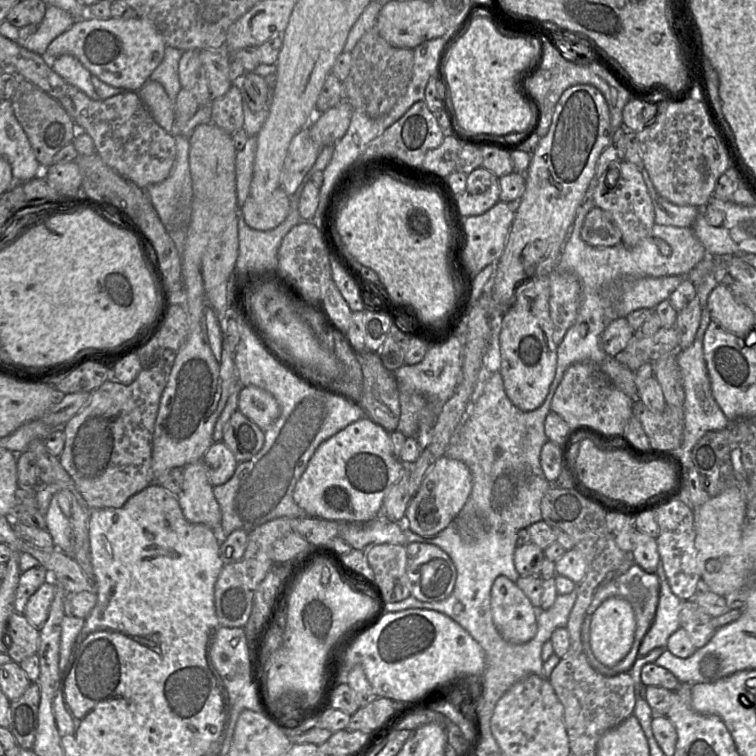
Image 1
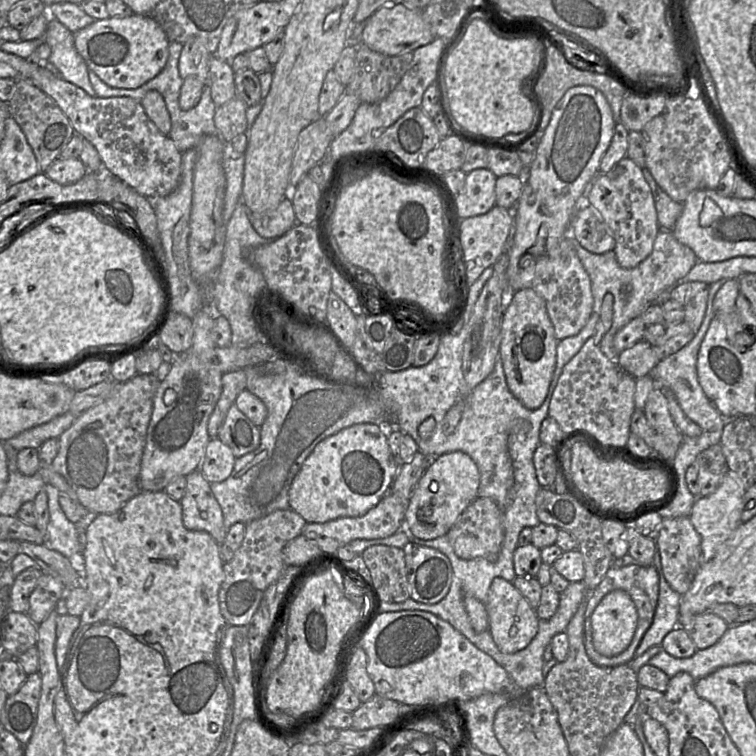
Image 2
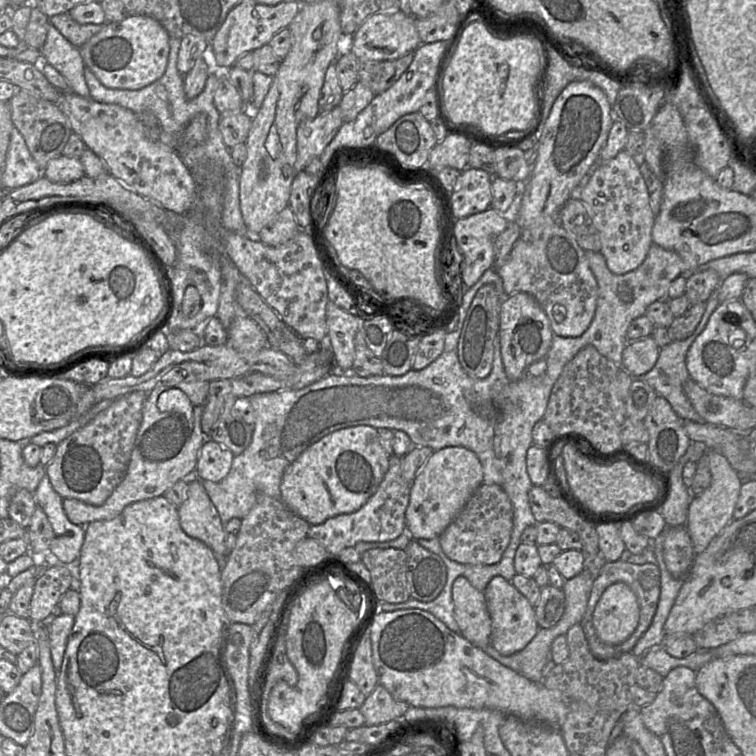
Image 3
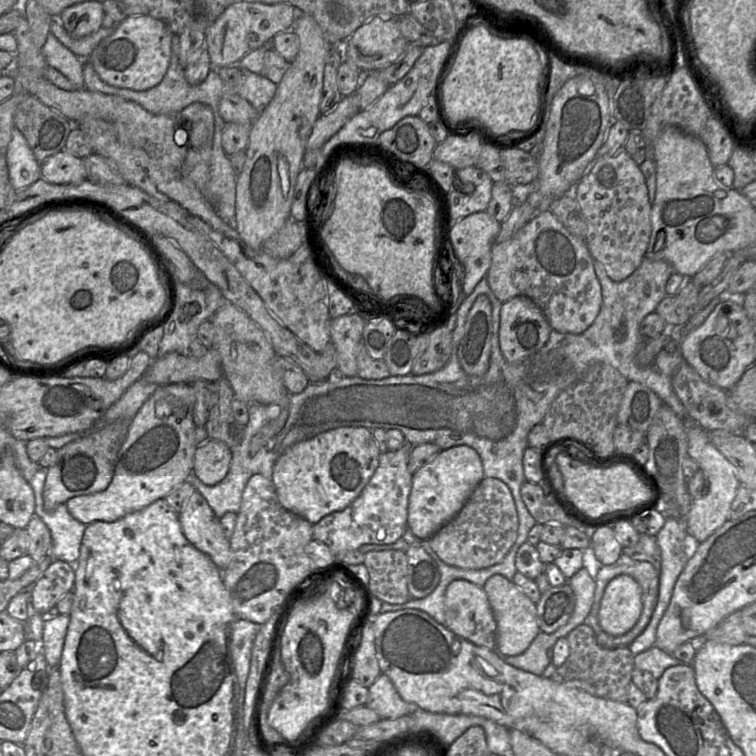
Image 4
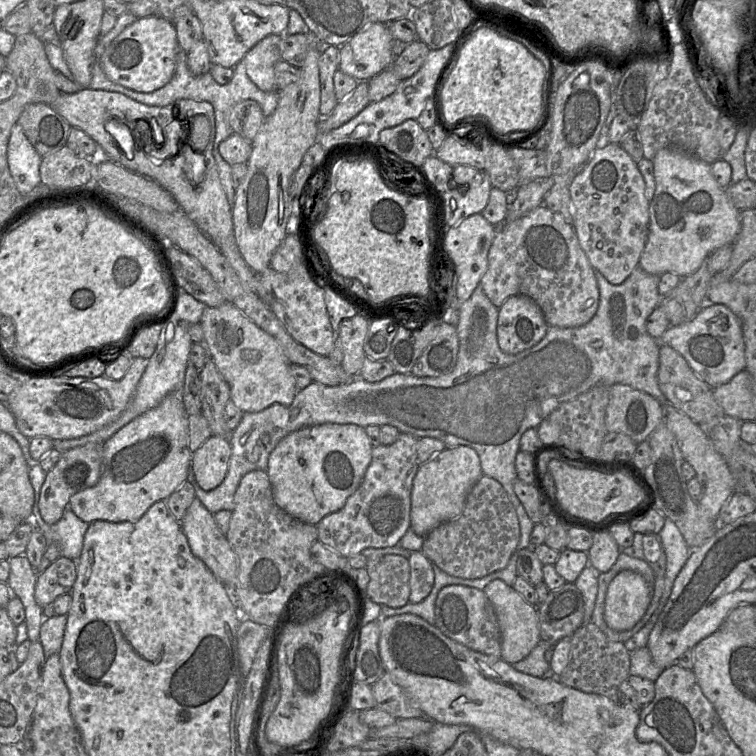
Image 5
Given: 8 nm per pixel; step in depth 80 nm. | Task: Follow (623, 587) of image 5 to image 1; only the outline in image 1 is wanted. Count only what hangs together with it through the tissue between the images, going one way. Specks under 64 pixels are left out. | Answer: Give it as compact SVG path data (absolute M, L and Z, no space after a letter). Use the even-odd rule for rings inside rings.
M620 597L603 601L592 614L590 645L596 659L613 667L630 651L636 629L631 604Z

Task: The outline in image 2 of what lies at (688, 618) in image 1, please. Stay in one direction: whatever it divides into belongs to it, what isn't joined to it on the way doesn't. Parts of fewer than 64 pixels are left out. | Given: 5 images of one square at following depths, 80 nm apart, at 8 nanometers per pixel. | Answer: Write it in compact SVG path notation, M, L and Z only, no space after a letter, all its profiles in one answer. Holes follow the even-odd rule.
M704 612L691 617L689 623L682 626L697 649L706 649L717 643L729 628L729 625L719 616Z

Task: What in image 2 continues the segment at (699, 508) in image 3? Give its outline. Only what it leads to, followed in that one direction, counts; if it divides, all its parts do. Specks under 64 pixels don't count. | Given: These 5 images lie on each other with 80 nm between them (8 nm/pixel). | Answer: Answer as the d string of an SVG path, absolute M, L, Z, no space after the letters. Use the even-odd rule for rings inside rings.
M728 471L714 493L696 497L689 518L700 536L701 564L713 558L719 546L742 523L741 515L744 508L745 491L746 488L741 480L733 472Z

